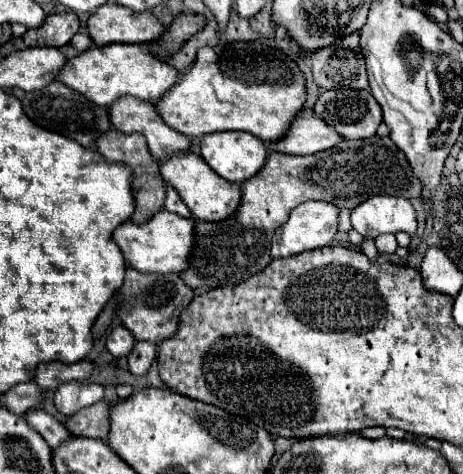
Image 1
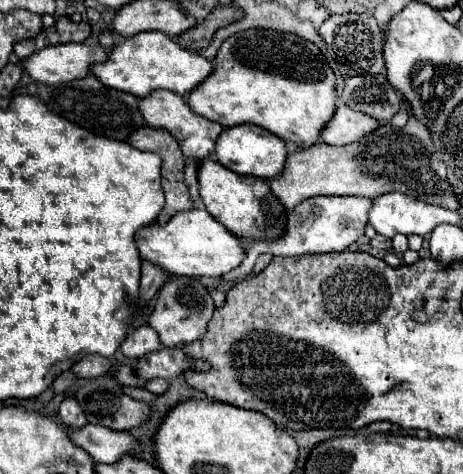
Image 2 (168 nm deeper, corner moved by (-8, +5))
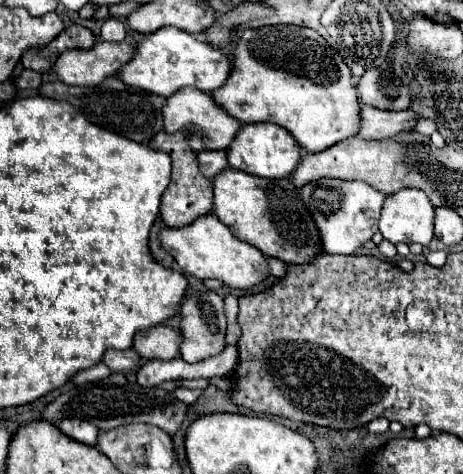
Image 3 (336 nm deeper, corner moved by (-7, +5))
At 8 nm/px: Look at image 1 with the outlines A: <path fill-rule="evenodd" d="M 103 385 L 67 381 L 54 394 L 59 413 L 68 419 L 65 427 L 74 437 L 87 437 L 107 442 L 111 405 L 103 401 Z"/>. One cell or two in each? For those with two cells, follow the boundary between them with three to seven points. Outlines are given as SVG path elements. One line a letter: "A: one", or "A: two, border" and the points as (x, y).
A: two, border (101, 400), (80, 408), (68, 418)

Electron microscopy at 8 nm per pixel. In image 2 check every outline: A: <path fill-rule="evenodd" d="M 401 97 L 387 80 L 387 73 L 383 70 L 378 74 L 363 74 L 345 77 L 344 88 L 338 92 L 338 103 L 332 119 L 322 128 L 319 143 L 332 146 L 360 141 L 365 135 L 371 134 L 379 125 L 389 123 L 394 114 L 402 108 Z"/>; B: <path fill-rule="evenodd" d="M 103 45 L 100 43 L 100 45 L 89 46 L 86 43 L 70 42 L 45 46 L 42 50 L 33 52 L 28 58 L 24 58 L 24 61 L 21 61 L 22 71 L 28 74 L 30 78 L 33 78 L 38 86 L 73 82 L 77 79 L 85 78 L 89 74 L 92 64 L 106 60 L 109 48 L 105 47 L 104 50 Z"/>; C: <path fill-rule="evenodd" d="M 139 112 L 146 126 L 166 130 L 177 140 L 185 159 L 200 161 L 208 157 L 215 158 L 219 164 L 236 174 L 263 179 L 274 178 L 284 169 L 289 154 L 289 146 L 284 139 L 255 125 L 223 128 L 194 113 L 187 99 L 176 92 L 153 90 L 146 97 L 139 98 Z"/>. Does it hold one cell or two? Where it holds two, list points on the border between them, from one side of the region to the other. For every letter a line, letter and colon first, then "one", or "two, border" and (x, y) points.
A: two, border (338, 102), (340, 101), (357, 111), (370, 115), (380, 123)
B: one
C: two, border (224, 128), (215, 139), (213, 157)

